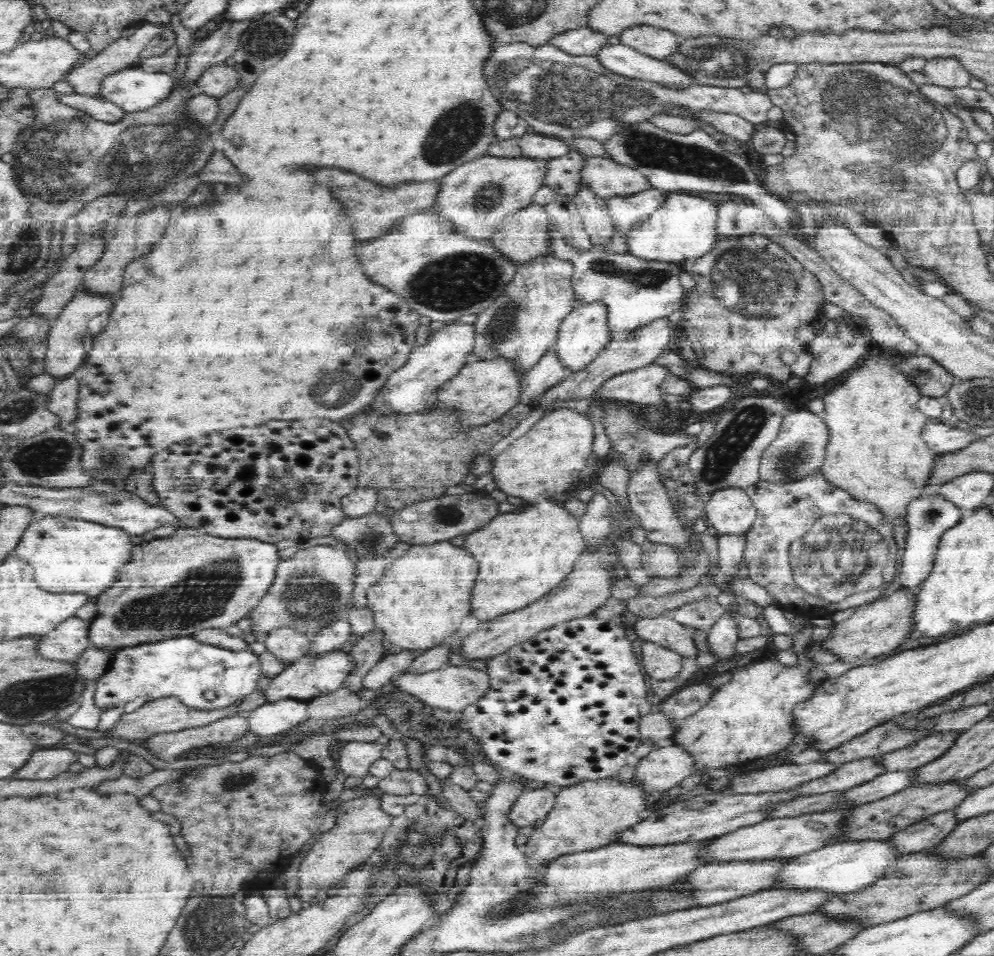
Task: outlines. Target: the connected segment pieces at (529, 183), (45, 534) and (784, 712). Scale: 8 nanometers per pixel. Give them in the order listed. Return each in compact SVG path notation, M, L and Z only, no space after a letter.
M490 156L476 158L438 180L438 191L432 200L434 204L429 207L428 212L434 212L440 221L444 221L444 224L448 225L450 233L476 241L489 240L508 215L530 206L532 194L542 186L545 164L544 161L529 160L528 158L514 158L514 160Z
M47 515L27 528L22 542L17 545L15 551L17 556L32 567L36 584L42 590L52 594L80 593L94 600L119 579L120 571L131 558L130 554L135 546L130 538L127 532L114 526L78 517Z
M760 661L752 666L744 667L733 673L732 678L708 698L708 702L696 711L690 718L674 721L674 731L666 744L674 744L692 757L693 772L700 772L704 776L722 774L724 768L727 773L733 766L746 764L750 760L758 760L769 754L776 754L785 750L794 742L800 742L800 734L794 732L792 726L792 709L799 702L808 700L814 694L815 685L810 683L805 669L786 667L776 661Z

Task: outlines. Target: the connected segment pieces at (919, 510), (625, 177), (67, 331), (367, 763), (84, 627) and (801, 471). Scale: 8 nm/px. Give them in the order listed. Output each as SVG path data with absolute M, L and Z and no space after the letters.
M940 496L920 498L912 502L906 520L909 536L902 556L901 570L896 576L895 589L912 595L916 594L921 582L924 582L924 578L928 576L928 572L932 568L932 558L936 552L938 538L944 530L952 528L963 515L964 513L960 509L950 505L950 502L940 499Z
M604 157L586 158L581 166L580 178L588 192L603 199L638 194L650 189L640 171Z
M79 292L64 307L60 316L52 322L45 339L46 351L44 358L44 374L54 379L57 385L66 381L68 377L83 365L87 350L89 349L89 328L91 318L102 314L108 308L114 306L115 299L112 297L88 296L88 293Z
M350 741L344 744L339 756L339 766L344 776L366 776L372 763L383 757L384 749L384 745L375 741Z
M76 617L67 618L56 630L40 638L36 654L44 660L73 664L86 649L90 648L88 630L90 622Z
M806 408L787 412L782 420L776 438L760 452L758 478L770 486L788 486L802 482L810 476L820 473L826 458L825 450L831 440L831 431L824 417Z

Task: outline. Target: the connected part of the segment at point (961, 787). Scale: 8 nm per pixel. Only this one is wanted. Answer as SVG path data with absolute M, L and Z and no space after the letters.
M970 778L920 782L920 784L912 784L907 789L880 800L858 805L855 810L852 810L854 817L851 818L850 822L851 830L847 837L840 838L840 841L892 838L897 832L908 829L928 816L940 811L957 808L959 804L962 804L968 796L978 789L968 784L970 784Z

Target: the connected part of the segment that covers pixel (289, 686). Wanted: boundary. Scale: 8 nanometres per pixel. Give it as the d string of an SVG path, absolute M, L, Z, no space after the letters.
M336 651L318 658L312 658L310 655L303 656L293 665L288 665L283 671L271 678L268 688L265 690L266 702L275 703L284 699L294 701L304 701L308 703L323 694L328 694L343 687L344 678L348 676L349 670L352 670L352 659L349 654L342 651Z

